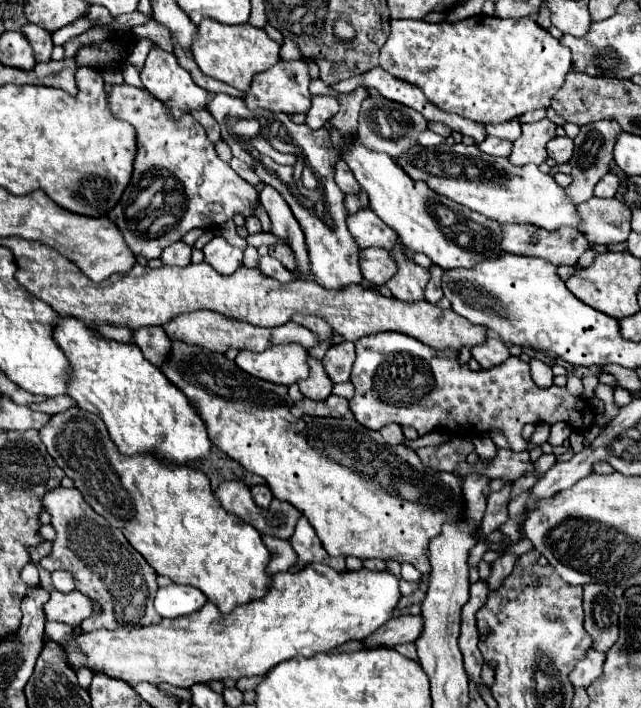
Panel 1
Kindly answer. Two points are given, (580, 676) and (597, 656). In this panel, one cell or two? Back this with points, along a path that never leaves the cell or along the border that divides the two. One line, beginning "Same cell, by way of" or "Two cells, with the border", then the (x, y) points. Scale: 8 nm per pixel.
Same cell, by way of (580, 681), (590, 673)

